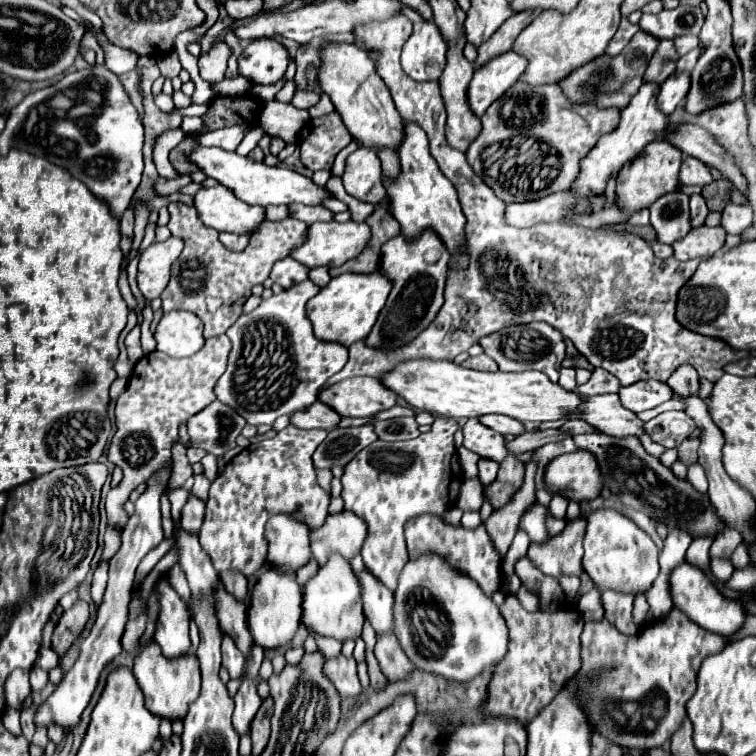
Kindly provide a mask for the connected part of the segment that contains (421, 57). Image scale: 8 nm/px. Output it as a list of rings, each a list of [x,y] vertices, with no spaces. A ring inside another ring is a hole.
[[[404,11],[404,15],[414,23],[414,33],[406,41],[402,49],[402,69],[408,77],[414,81],[438,81],[440,73],[444,71],[446,65],[446,55],[448,55],[448,41],[444,41],[444,35],[436,29],[434,21],[420,21],[416,13]]]

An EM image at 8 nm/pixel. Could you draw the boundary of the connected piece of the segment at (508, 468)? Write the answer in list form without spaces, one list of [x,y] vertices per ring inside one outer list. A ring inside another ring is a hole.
[[[508,455],[500,463],[496,481],[490,483],[488,487],[484,487],[484,493],[488,495],[494,509],[502,507],[520,489],[522,479],[524,479],[524,463],[520,463],[514,455]]]

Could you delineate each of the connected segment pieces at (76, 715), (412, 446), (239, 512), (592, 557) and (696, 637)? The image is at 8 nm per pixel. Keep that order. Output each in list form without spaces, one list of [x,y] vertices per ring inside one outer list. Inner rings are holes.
[[[168,461],[168,465],[160,467],[148,481],[146,481],[146,491],[138,497],[136,501],[136,511],[134,515],[128,519],[124,533],[122,533],[122,545],[116,553],[116,557],[112,557],[110,563],[110,579],[108,579],[108,587],[104,593],[104,599],[98,607],[98,619],[92,627],[90,637],[82,643],[82,651],[78,661],[72,665],[72,669],[66,673],[64,681],[54,689],[54,693],[38,707],[36,715],[34,715],[34,723],[36,727],[50,727],[50,725],[60,725],[62,729],[70,731],[74,725],[78,725],[82,711],[86,709],[98,677],[102,673],[102,667],[112,661],[120,651],[120,639],[124,635],[124,625],[126,625],[126,617],[128,617],[128,603],[130,603],[130,593],[134,587],[134,571],[140,563],[140,559],[152,551],[164,537],[162,537],[162,525],[160,525],[160,495],[164,493],[164,489],[168,487],[170,475],[172,475],[172,461]]]
[[[436,417],[428,433],[402,443],[388,443],[378,439],[362,449],[344,469],[344,509],[356,513],[368,523],[368,537],[360,555],[366,569],[392,591],[398,585],[398,577],[404,565],[408,563],[408,549],[404,545],[404,523],[410,517],[422,513],[442,515],[458,499],[464,473],[454,447],[456,429],[456,421],[448,417]]]
[[[288,425],[274,439],[254,443],[238,453],[210,485],[204,525],[198,537],[218,573],[238,569],[246,577],[254,575],[266,563],[268,555],[268,541],[264,537],[266,523],[278,513],[292,513],[312,529],[324,523],[330,497],[316,483],[312,453],[326,435],[322,429],[306,431]]]
[[[598,509],[590,513],[584,535],[584,571],[600,591],[644,593],[658,577],[658,547],[636,523],[614,509]]]
[[[672,609],[668,617],[648,621],[646,629],[640,629],[634,637],[620,633],[608,619],[586,623],[582,633],[582,667],[578,671],[582,685],[576,687],[574,701],[584,709],[584,715],[602,737],[612,739],[626,749],[660,747],[670,741],[672,733],[680,727],[680,721],[686,719],[686,701],[696,691],[696,677],[702,661],[708,655],[720,653],[726,643],[724,635],[706,631],[694,621],[688,621],[680,609]]]

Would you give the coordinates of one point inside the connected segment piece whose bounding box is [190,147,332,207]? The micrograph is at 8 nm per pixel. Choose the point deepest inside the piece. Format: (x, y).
(255, 183)

